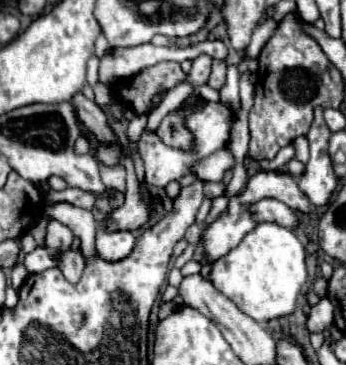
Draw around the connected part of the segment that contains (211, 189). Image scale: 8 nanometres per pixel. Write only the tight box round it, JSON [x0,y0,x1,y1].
[205,169,233,199]

